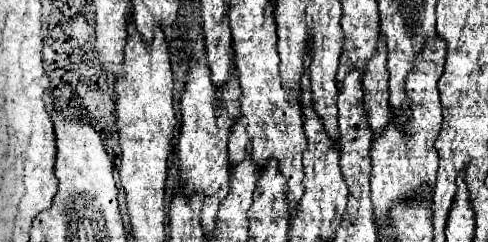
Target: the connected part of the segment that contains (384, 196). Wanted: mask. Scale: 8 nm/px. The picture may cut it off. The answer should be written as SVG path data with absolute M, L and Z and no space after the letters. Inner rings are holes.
M440 36L428 38L424 42L424 50L414 58L414 70L406 78L406 96L410 100L406 116L390 116L386 128L374 138L370 146L372 158L372 174L370 174L370 196L378 224L390 222L388 210L394 204L412 198L422 184L436 184L436 168L438 168L438 152L434 148L434 140L442 128L442 104L438 98L438 80L444 70L446 60L446 44Z

